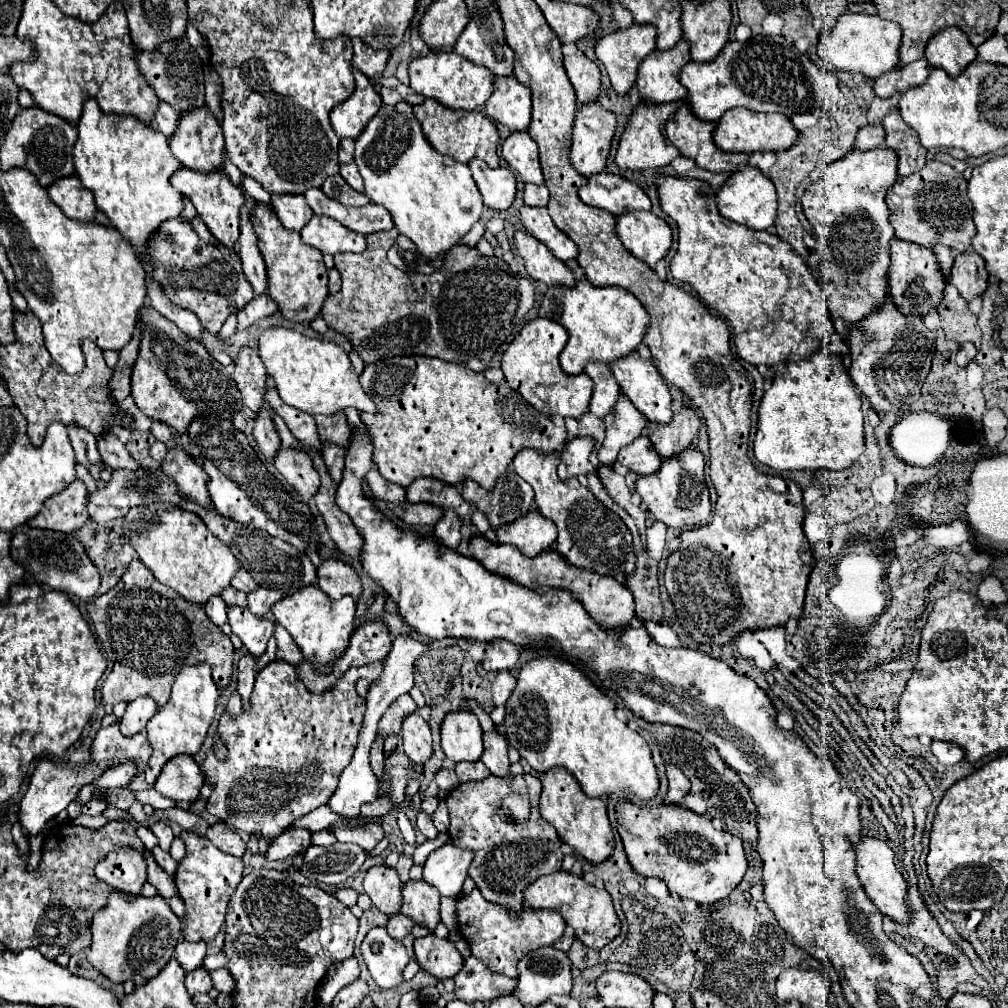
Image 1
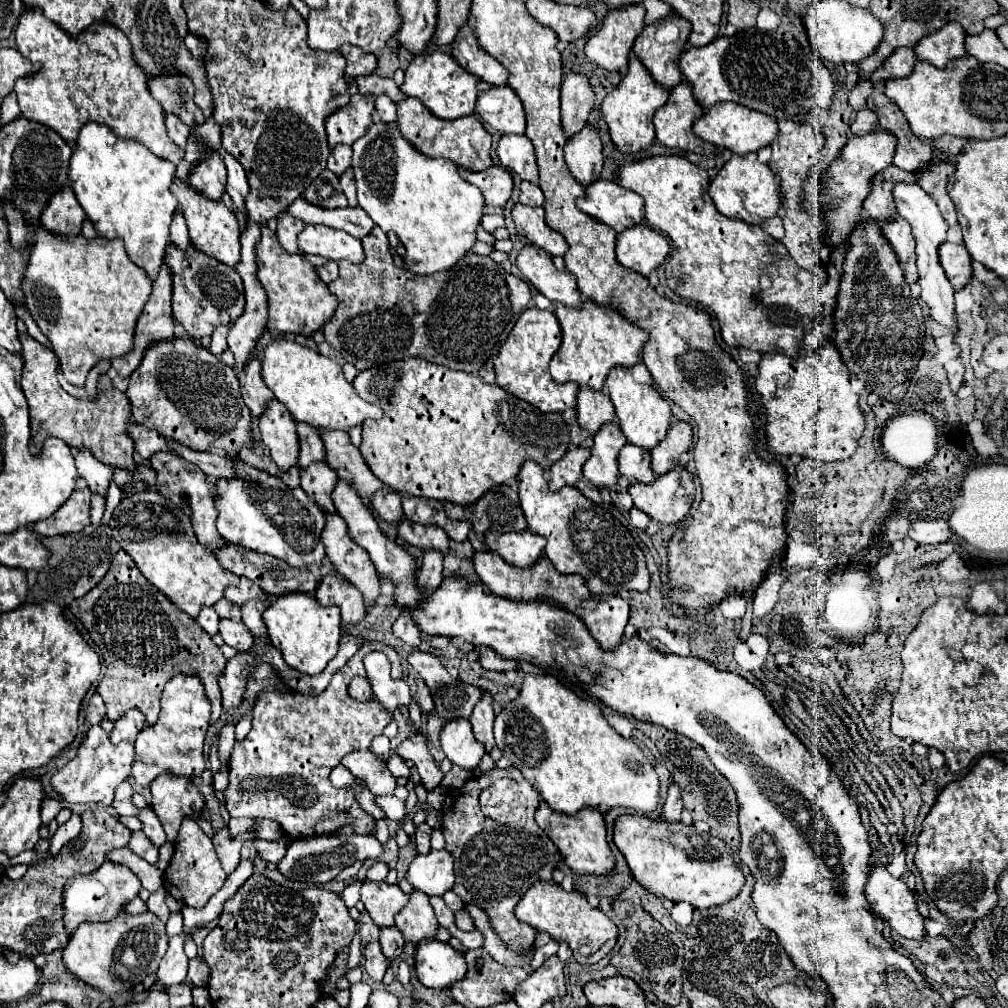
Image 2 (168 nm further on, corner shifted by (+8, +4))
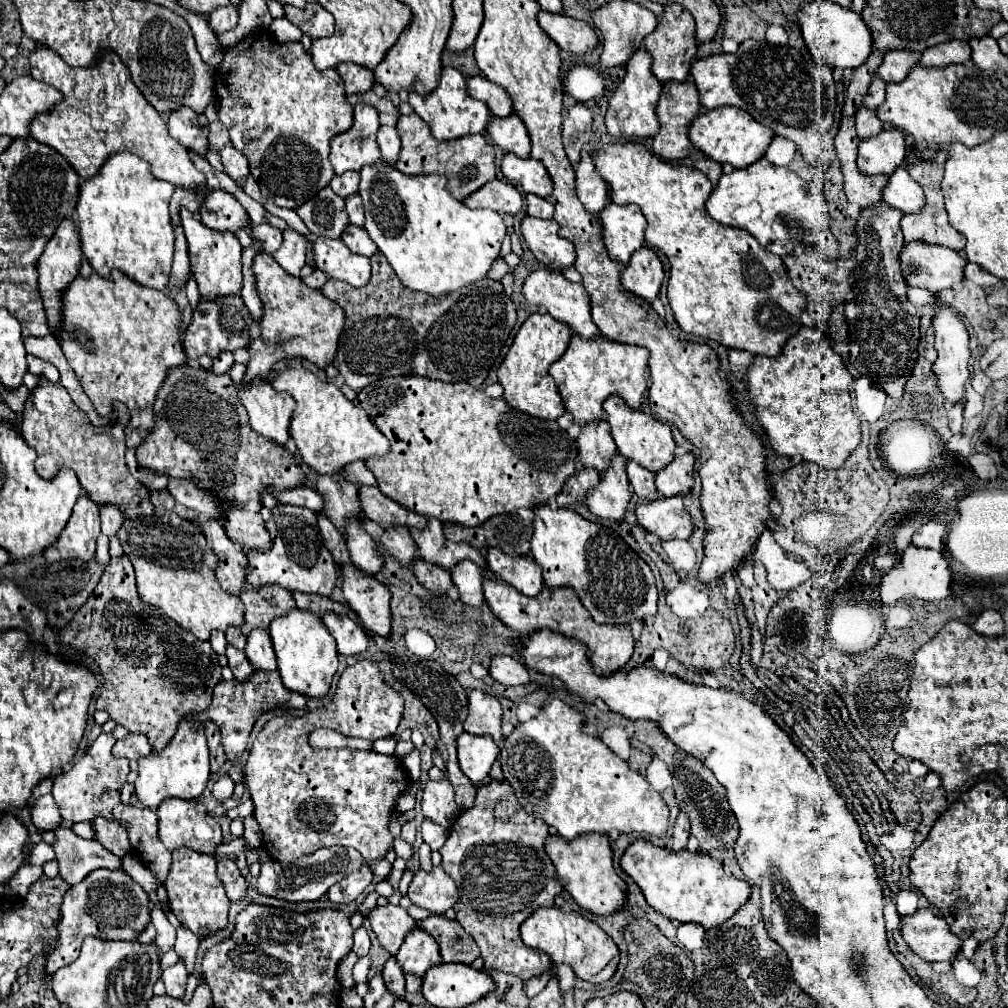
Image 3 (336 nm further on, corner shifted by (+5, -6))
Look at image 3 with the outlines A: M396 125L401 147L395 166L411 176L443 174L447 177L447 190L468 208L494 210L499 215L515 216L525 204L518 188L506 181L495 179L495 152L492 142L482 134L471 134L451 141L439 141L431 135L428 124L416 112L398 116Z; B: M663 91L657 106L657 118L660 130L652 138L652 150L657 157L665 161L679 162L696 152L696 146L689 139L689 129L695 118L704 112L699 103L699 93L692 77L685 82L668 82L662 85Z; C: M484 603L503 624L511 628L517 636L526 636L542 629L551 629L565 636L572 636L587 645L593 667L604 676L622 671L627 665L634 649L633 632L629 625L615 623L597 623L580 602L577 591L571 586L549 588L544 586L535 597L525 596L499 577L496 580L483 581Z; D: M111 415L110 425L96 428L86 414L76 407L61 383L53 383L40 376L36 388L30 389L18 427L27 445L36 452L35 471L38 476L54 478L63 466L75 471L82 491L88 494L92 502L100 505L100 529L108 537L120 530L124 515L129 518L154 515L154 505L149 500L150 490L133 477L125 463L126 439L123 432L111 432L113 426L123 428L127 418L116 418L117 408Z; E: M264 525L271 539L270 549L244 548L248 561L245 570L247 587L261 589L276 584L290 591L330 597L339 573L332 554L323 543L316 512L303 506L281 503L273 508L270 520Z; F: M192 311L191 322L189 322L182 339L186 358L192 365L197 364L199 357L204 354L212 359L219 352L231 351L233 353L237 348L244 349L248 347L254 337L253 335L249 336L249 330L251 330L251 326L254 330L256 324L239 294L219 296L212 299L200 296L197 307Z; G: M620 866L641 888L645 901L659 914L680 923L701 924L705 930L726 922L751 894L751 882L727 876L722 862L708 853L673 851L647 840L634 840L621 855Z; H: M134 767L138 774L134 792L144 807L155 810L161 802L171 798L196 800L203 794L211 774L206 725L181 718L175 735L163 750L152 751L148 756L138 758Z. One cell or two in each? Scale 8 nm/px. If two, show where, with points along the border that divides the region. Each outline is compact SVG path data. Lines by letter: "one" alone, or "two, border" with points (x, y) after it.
A: two, border (494, 179), (490, 179), (461, 200)
B: one
C: one
D: two, border (99, 504), (112, 503), (124, 514)
E: one
F: one
G: one
H: one

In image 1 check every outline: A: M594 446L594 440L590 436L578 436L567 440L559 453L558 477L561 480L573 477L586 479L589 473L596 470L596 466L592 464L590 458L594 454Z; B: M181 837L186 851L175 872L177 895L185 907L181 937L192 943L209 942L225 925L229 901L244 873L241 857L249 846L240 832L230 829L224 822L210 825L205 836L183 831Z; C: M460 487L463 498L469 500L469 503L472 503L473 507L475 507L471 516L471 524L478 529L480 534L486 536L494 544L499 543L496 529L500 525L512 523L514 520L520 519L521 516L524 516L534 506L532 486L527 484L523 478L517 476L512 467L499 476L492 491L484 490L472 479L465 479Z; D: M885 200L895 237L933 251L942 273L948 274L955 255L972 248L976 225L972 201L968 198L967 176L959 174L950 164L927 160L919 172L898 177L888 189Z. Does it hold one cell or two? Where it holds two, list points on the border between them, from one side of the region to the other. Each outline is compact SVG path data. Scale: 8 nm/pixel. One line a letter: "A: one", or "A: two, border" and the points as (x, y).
A: one
B: two, border (204, 836), (220, 849), (240, 857)
C: two, border (475, 509), (480, 510), (495, 529)
D: two, border (933, 250), (938, 244), (942, 244), (955, 254)

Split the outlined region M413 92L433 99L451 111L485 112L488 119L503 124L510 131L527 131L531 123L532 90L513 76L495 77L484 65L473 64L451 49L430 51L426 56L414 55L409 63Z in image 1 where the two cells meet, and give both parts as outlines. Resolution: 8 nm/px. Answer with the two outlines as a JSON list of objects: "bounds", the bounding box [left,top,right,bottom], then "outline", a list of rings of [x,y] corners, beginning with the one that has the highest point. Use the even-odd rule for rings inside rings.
[{"bounds":[409,49,495,111],"outline":[[[451,49],[430,51],[426,56],[414,55],[409,63],[410,84],[413,92],[433,99],[451,111],[479,111],[493,92],[495,75],[484,65],[473,64]]]},{"bounds":[482,75,532,131],"outline":[[[513,75],[495,77],[493,92],[482,111],[510,131],[527,131],[532,108],[532,90]]]}]

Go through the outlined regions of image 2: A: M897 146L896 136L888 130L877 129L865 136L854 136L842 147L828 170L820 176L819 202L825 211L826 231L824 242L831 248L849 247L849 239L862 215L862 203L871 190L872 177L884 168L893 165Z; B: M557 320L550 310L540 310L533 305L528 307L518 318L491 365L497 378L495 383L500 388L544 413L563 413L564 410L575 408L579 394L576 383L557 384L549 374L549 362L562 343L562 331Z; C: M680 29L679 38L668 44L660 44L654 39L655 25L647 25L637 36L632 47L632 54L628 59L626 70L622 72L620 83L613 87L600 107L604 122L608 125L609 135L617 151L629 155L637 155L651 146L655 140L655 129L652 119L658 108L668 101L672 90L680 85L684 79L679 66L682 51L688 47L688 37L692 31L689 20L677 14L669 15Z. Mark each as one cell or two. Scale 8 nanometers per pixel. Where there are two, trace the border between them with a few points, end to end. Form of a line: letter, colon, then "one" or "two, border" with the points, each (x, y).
A: one
B: one
C: two, border (632, 54), (646, 68), (651, 77), (668, 90)

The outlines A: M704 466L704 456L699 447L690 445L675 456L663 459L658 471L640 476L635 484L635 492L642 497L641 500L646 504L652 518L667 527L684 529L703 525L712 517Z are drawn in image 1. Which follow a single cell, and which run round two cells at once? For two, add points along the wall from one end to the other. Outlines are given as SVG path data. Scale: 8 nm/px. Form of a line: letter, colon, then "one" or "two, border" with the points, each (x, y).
A: one

